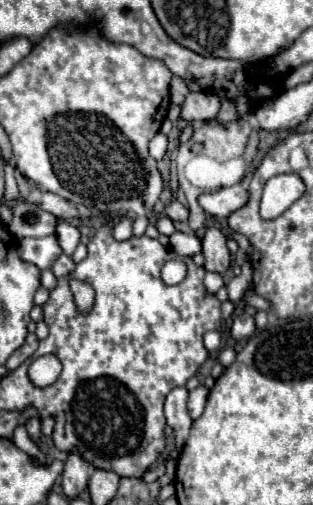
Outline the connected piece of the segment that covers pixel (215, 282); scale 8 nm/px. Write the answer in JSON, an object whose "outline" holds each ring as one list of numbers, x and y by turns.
{"outline":[[206,272,206,278,204,278,204,286,206,286,206,290,208,292,212,292,212,294,216,294,220,288,222,288,222,276,220,274,216,274,216,272]]}

